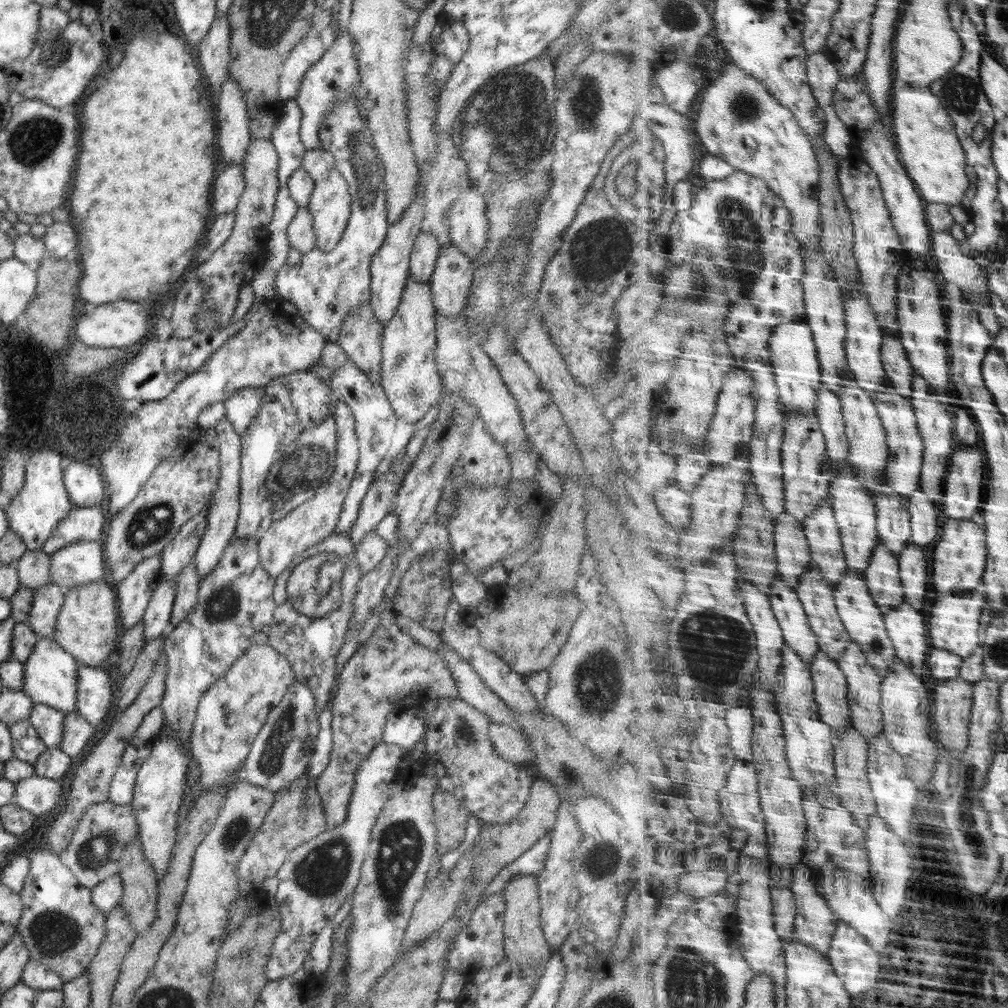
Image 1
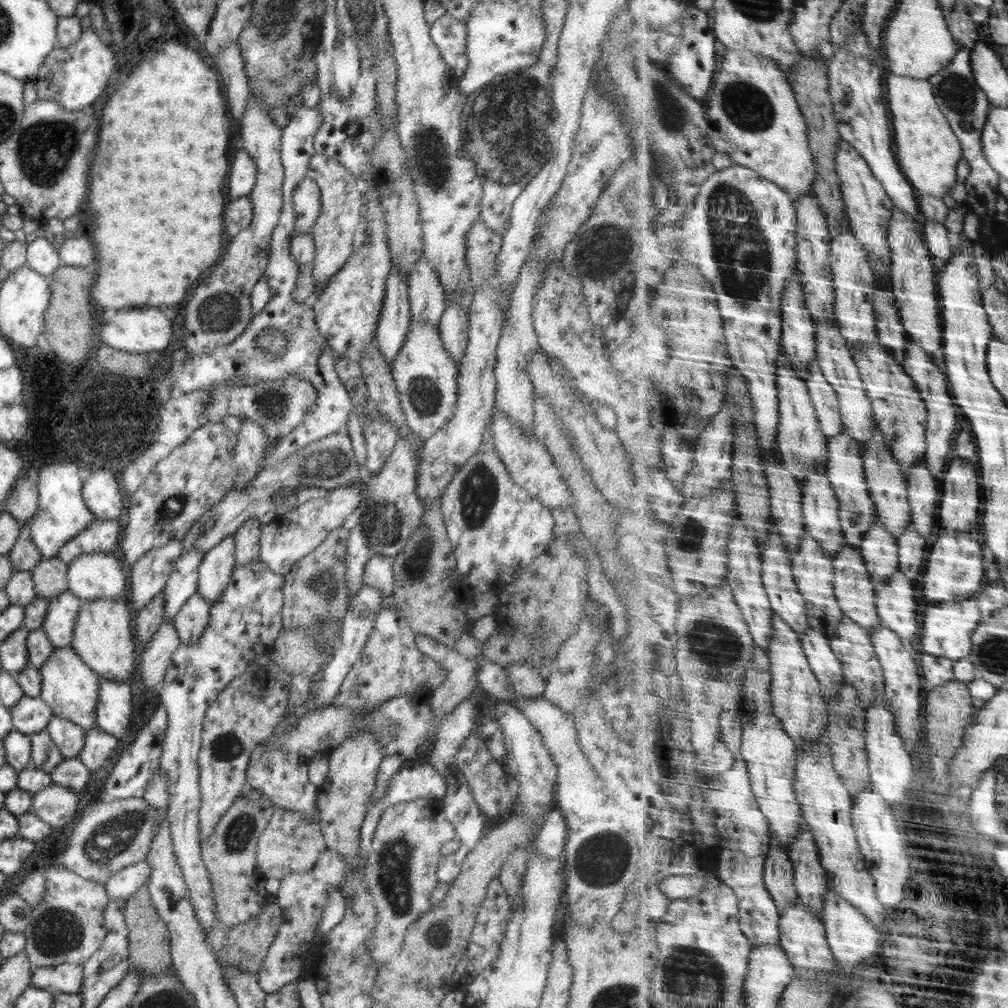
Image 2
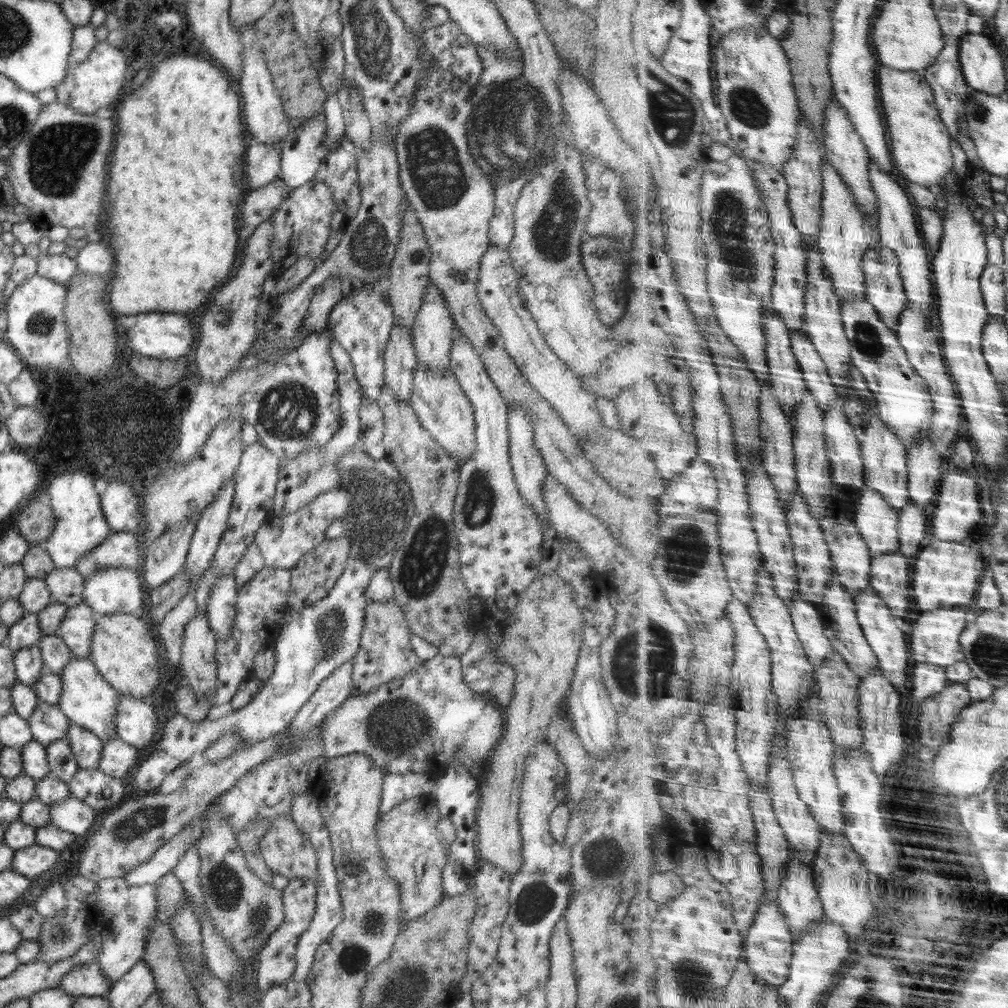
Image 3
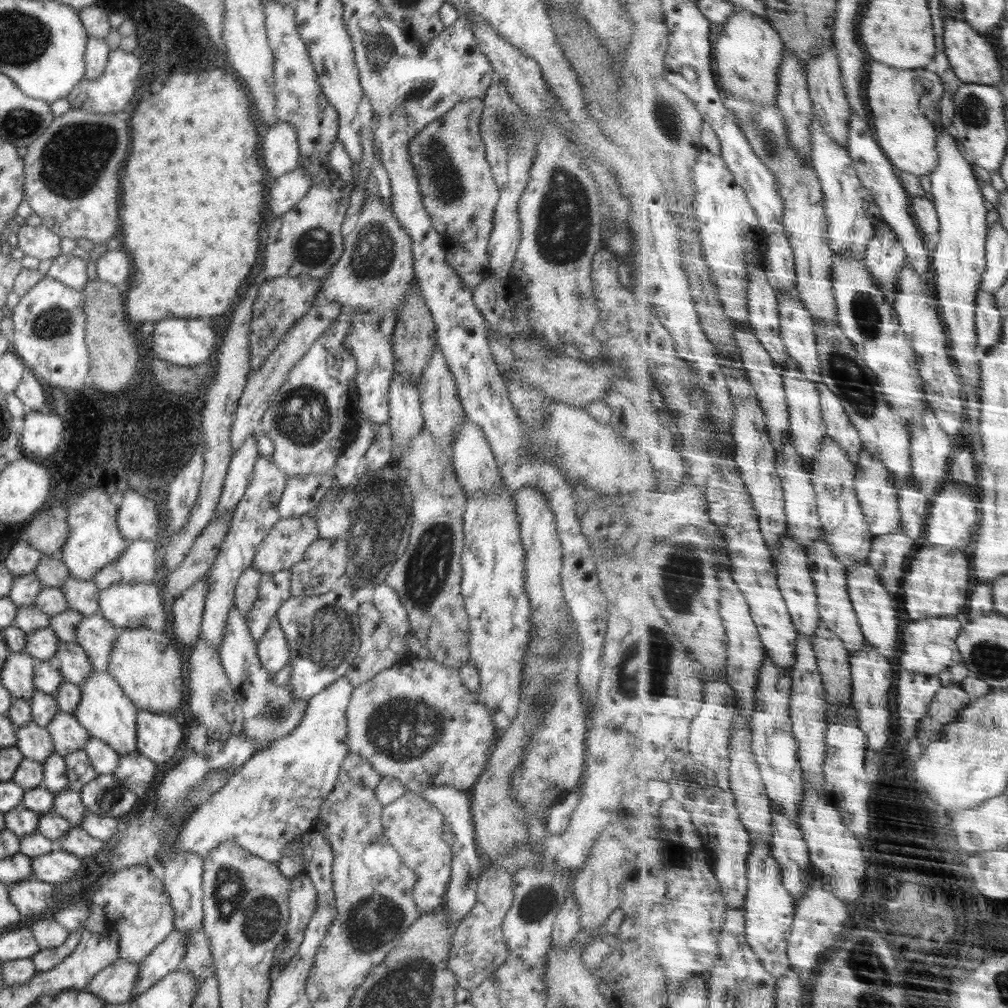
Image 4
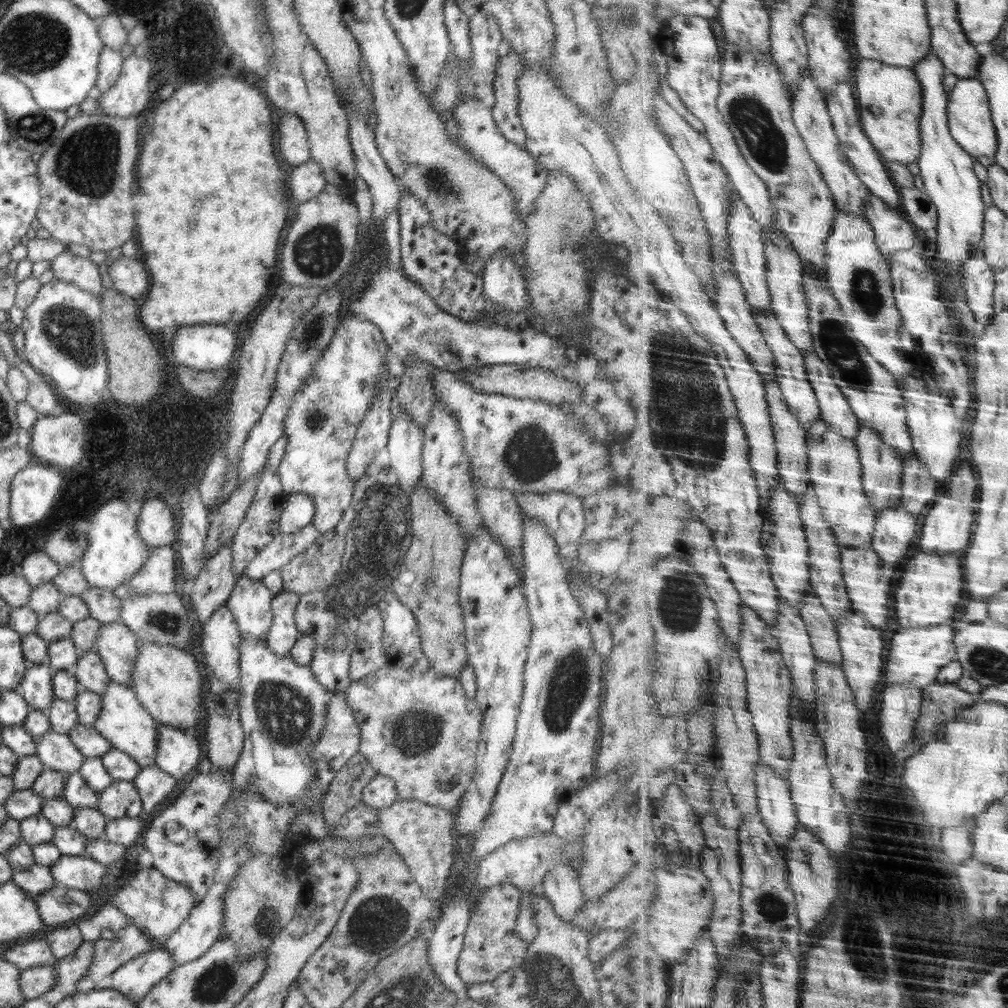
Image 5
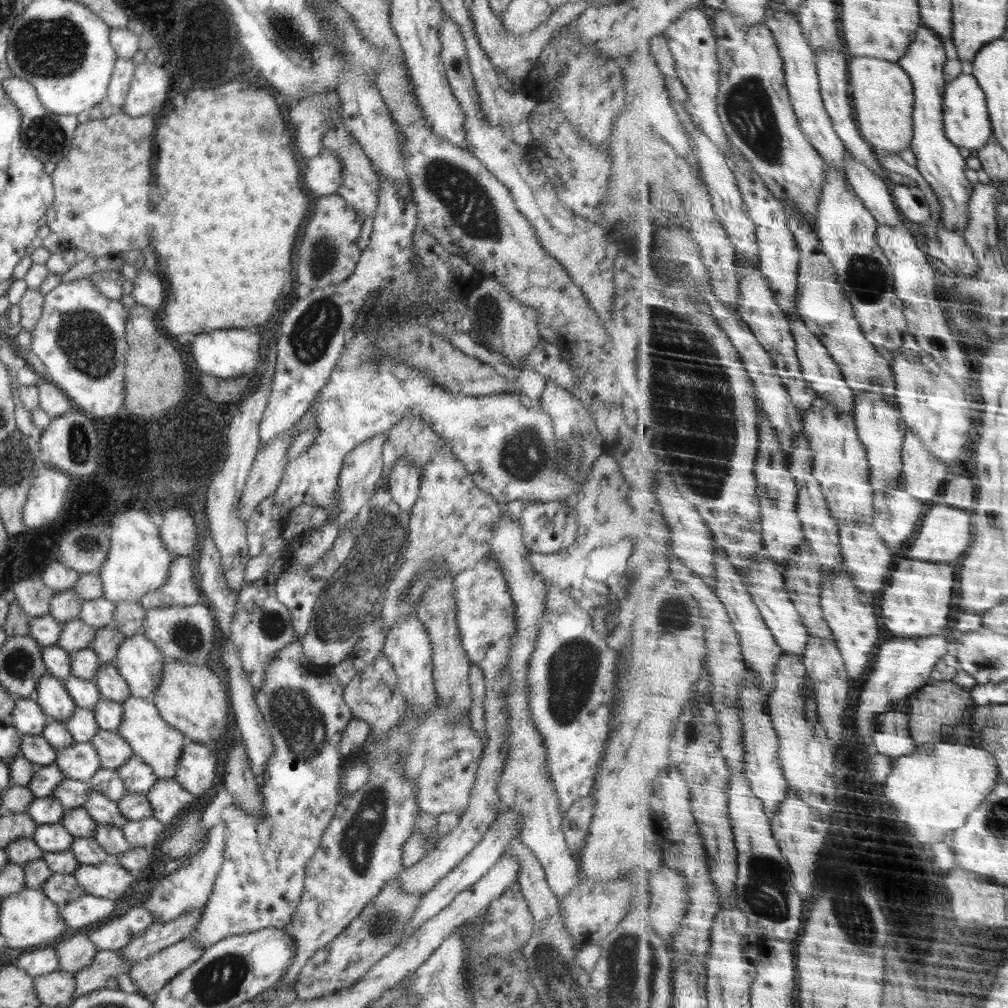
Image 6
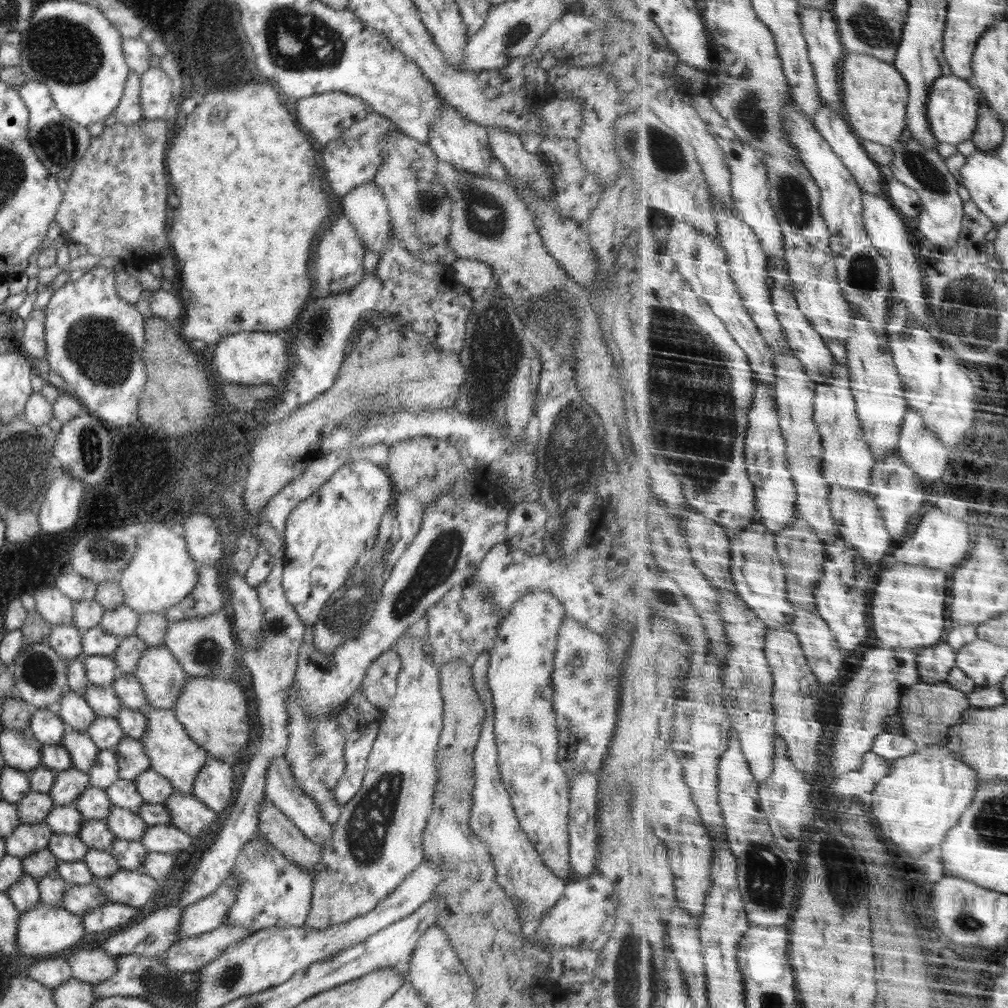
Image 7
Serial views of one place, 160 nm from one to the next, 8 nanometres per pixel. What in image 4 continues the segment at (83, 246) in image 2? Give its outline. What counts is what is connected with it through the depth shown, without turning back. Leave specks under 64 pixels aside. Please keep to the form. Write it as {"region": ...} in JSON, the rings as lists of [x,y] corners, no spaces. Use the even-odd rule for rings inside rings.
{"region":[[[121,248],[100,254],[96,262],[97,278],[124,289],[130,282],[133,265]]]}

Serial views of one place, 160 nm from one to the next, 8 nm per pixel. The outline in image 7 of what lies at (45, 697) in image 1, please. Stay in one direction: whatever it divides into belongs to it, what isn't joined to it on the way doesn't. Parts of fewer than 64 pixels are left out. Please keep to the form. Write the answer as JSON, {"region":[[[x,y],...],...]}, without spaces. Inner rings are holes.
{"region":[[[150,704],[142,708],[147,718],[147,731],[139,738],[144,745],[150,761],[150,768],[170,781],[176,792],[193,796],[193,782],[195,776],[201,771],[203,764],[210,756],[204,748],[198,746],[196,741],[188,736],[184,725],[176,718],[172,709],[157,709]]]}

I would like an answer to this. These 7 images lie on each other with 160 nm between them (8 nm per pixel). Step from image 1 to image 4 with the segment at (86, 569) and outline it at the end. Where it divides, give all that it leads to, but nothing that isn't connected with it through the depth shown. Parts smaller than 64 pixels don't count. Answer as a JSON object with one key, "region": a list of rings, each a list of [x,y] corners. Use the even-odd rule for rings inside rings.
{"region":[[[118,583],[108,590],[98,594],[100,615],[118,628],[146,627],[153,631],[162,632],[170,624],[171,610],[164,606],[164,596],[160,596],[156,584],[152,583]]]}

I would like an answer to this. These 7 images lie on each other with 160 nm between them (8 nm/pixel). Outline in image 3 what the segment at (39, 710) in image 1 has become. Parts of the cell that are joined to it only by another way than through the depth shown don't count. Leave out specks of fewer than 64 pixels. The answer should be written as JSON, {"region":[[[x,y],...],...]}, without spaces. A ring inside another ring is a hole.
{"region":[[[70,723],[64,739],[69,744],[78,766],[98,769],[103,747],[99,736],[77,724]]]}

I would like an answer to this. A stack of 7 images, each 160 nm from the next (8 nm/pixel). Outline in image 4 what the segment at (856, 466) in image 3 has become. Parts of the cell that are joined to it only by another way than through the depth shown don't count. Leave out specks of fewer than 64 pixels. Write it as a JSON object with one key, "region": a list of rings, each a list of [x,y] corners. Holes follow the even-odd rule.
{"region":[[[825,381],[818,382],[818,386],[822,393],[823,413],[828,425],[827,434],[840,444],[852,460],[858,463],[865,450],[860,429],[847,413],[839,393],[834,392]]]}

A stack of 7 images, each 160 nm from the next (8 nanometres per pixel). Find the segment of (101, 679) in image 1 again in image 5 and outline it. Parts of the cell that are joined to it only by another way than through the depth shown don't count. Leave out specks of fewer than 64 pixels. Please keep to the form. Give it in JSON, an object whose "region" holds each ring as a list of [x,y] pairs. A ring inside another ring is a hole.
{"region":[[[159,723],[155,765],[181,779],[188,776],[202,758],[200,742],[193,733]]]}

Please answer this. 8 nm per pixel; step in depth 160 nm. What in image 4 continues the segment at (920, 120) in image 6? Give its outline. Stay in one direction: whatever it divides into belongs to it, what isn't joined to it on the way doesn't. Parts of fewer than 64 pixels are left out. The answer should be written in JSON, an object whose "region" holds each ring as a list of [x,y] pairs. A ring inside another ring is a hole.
{"region":[[[942,126],[938,143],[940,164],[930,176],[931,194],[941,218],[940,243],[933,255],[934,284],[939,291],[940,304],[945,306],[944,320],[948,321],[951,354],[956,357],[960,374],[966,378],[965,382],[970,382],[974,388],[980,390],[982,367],[981,360],[976,356],[976,345],[979,343],[977,307],[979,292],[988,268],[988,217],[991,210],[986,208],[986,198],[974,175],[972,159],[958,148],[954,130],[948,131],[946,133]]]}

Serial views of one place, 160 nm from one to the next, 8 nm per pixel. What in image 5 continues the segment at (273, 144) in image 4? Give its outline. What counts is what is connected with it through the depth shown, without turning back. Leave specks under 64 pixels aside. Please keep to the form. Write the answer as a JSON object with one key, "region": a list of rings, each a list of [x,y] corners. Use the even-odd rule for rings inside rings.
{"region":[[[292,114],[282,116],[277,122],[278,152],[286,164],[298,166],[310,158],[308,133],[300,117]]]}

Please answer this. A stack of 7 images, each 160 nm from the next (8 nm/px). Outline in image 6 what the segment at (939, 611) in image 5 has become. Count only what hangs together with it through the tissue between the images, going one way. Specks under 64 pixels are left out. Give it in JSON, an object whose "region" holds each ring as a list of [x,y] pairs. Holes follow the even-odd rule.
{"region":[[[904,560],[894,572],[884,594],[884,624],[893,636],[932,636],[950,622],[956,588],[956,568],[952,564]]]}

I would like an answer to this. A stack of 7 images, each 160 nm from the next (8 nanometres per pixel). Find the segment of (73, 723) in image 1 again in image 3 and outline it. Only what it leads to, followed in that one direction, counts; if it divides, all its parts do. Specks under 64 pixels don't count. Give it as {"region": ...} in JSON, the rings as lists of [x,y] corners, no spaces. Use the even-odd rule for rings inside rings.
{"region":[[[118,737],[103,742],[98,769],[114,778],[128,779],[133,768],[140,762],[139,749],[126,744]]]}

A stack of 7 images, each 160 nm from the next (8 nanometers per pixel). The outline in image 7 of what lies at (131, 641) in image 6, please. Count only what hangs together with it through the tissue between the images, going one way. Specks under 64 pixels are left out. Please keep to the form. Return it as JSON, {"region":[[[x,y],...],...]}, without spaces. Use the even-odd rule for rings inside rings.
{"region":[[[166,645],[148,647],[132,674],[140,681],[149,704],[162,710],[173,710],[189,679]]]}

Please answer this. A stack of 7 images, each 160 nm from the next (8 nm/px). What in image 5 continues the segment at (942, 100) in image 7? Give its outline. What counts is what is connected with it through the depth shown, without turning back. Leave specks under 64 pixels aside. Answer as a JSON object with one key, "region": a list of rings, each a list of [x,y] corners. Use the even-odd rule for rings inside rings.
{"region":[[[960,78],[950,98],[949,117],[951,118],[952,135],[975,157],[987,156],[990,159],[994,159],[998,154],[1000,141],[999,133],[996,132],[993,108],[986,86],[978,78]]]}

